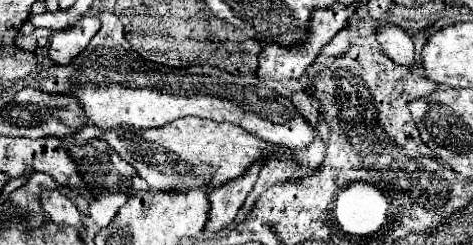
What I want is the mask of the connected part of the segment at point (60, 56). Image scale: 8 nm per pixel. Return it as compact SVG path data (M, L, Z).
M83 16L77 20L75 26L59 30L51 36L49 58L59 66L69 64L77 54L85 50L85 46L93 36L95 36L95 18Z

